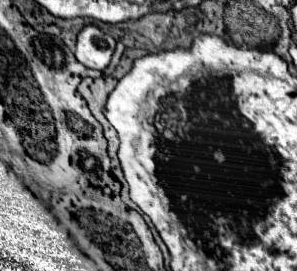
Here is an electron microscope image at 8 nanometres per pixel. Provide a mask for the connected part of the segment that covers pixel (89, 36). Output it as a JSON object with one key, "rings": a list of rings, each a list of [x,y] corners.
{"rings":[[[89,24],[77,36],[75,58],[87,68],[105,70],[107,64],[111,62],[113,50],[115,50],[115,38],[105,34],[97,26]]]}

